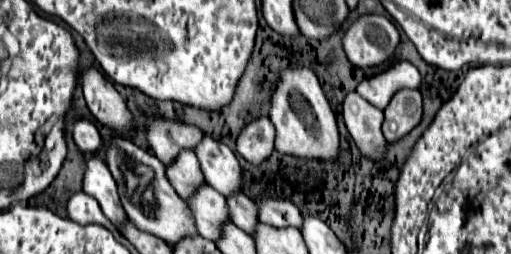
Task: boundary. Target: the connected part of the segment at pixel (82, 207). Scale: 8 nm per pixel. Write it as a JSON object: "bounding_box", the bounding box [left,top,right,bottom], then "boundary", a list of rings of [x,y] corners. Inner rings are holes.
{"bounding_box":[66,191,118,235],"boundary":[[[78,191],[74,193],[70,199],[68,199],[68,205],[66,205],[66,213],[72,221],[78,221],[82,225],[86,223],[98,223],[106,229],[110,229],[114,235],[118,233],[118,229],[112,225],[112,221],[108,221],[108,217],[102,213],[100,205],[96,203],[96,199],[88,197],[86,193]]]}

